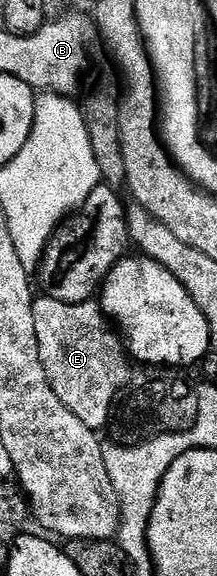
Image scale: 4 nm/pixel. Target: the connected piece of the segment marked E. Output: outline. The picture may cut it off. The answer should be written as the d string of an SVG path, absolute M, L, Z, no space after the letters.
M39 297L31 304L33 325L37 335L41 373L61 405L91 431L106 428L115 401L115 355L124 354L125 344L113 330L98 302L62 303Z

